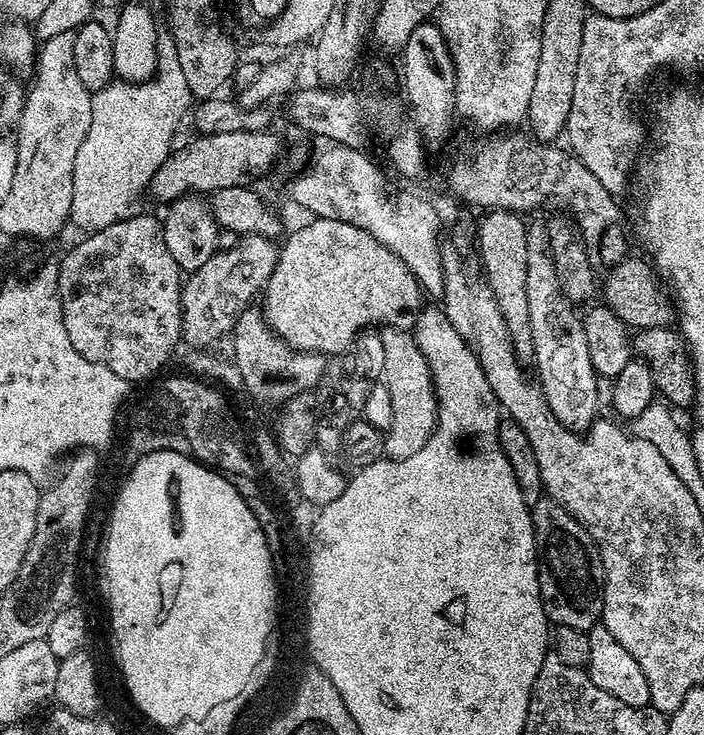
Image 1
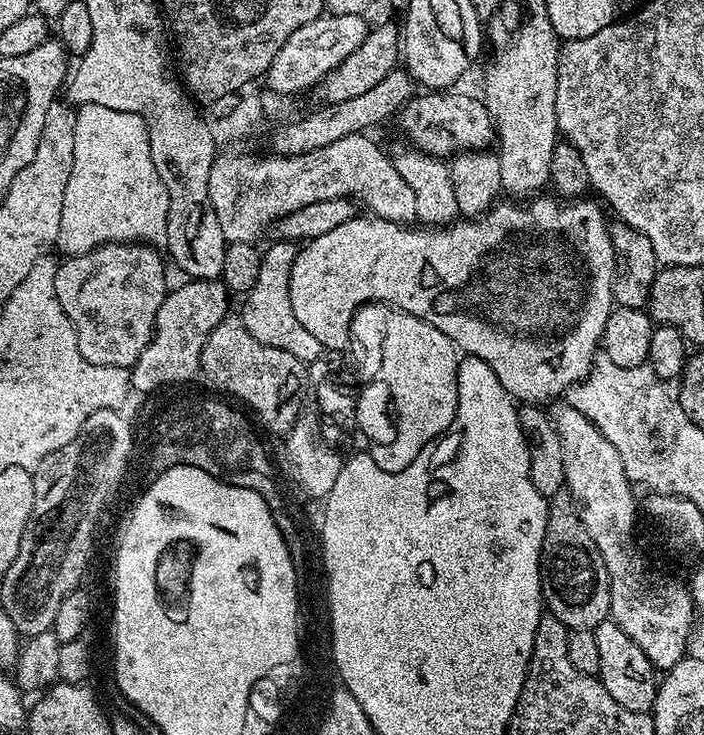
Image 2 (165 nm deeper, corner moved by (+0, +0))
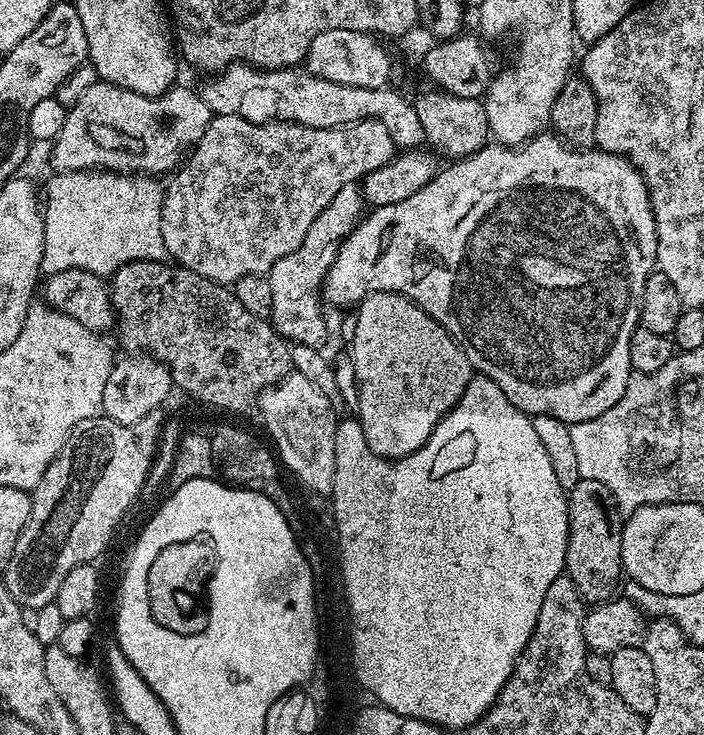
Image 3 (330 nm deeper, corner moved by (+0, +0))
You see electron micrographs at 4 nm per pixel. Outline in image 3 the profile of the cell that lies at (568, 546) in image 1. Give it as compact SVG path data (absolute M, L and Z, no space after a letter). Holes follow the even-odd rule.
M581 480L567 493L568 545L564 572L574 582L585 605L595 606L613 599L616 579L621 579L622 530L620 509L602 482Z

